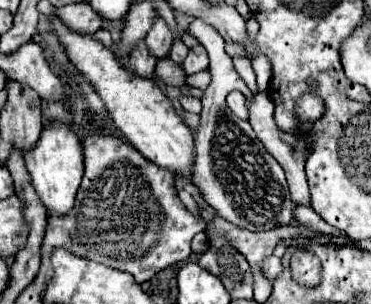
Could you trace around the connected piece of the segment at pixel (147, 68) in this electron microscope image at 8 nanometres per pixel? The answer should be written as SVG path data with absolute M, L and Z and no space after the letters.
M140 40L140 42L134 46L134 50L130 52L130 58L128 58L128 62L126 62L126 68L128 68L130 72L136 72L136 74L144 76L144 78L152 78L154 66L156 66L156 58L148 52L144 40Z

